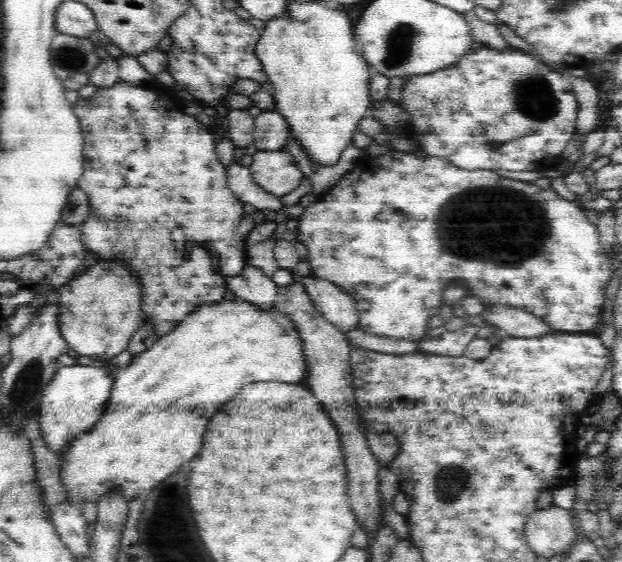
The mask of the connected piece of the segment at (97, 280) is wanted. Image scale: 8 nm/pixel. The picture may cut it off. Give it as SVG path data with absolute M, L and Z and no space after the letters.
M89 261L84 270L57 290L58 326L67 345L79 355L111 359L127 350L131 336L143 325L143 286L131 266L119 261Z

